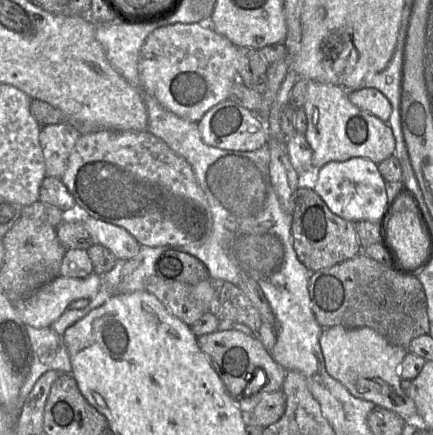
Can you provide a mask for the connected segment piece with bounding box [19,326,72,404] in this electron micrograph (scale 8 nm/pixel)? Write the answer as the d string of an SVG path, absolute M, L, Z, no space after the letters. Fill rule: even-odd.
M26 326L32 350L33 362L28 378L19 393L20 404L23 404L37 380L50 370L71 374L71 362L63 335L50 327L35 328Z

